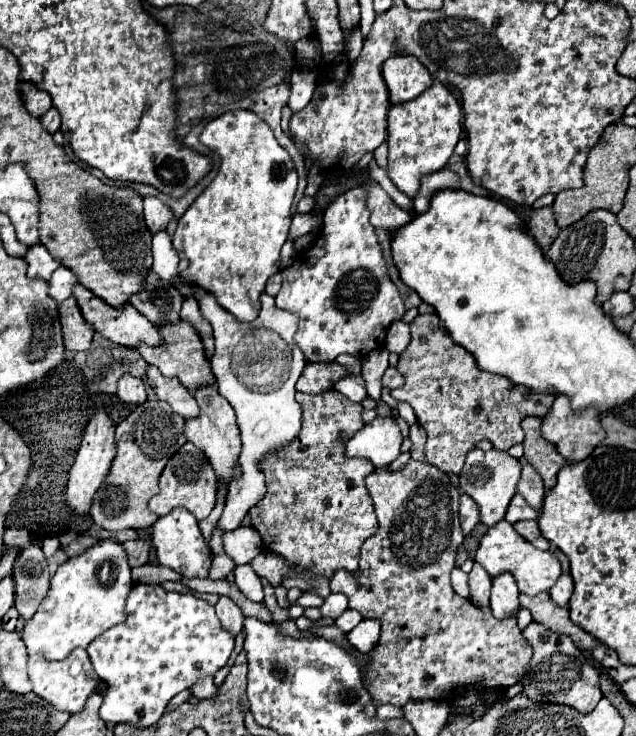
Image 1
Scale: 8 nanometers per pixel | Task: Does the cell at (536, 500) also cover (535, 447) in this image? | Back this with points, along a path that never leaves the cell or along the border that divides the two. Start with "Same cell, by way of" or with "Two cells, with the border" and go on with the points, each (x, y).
Two cells, with the border (523, 460), (527, 461), (529, 464), (532, 464), (536, 468), (536, 471), (541, 475), (541, 478), (543, 479), (545, 488), (547, 490)

